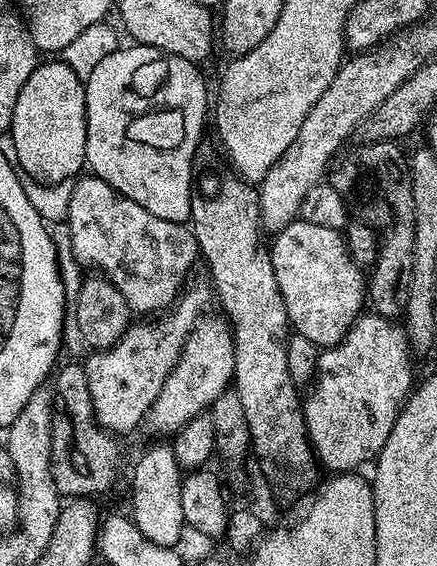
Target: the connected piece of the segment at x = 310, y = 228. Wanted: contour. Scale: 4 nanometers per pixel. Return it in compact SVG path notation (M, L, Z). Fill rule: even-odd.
M296 219L292 224L284 226L273 240L268 245L272 271L276 275L276 283L280 283L280 295L284 295L293 332L304 335L304 339L312 339L312 343L319 347L339 345L363 312L362 304L365 306L368 301L368 281L363 266L357 265L350 256L345 236L327 225L316 227L316 223Z

